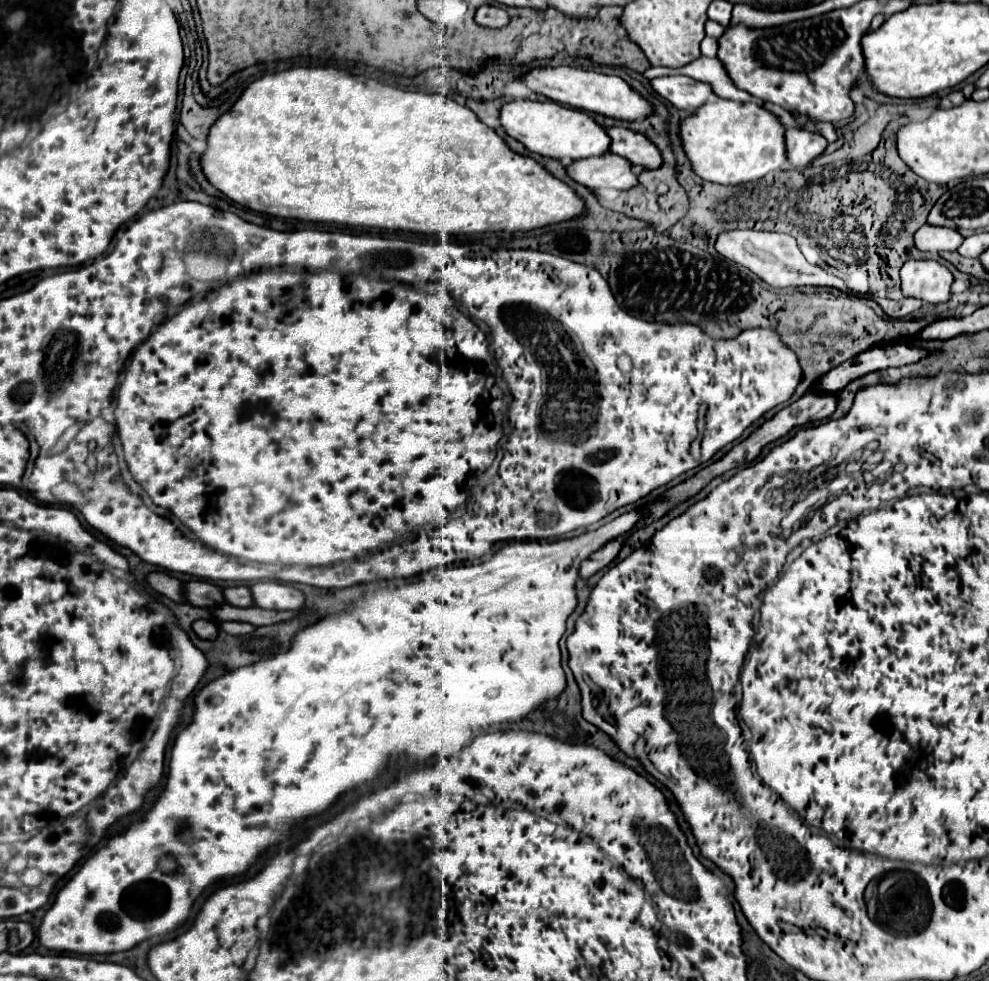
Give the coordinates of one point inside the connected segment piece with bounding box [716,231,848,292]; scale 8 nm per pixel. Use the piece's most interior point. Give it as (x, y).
(774, 257)

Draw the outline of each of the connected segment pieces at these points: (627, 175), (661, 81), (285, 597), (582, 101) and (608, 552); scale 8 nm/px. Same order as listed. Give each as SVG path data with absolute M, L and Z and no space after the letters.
M612 153L574 161L568 167L568 173L574 181L584 183L592 189L602 189L602 187L632 189L638 185L638 175L634 173L632 163Z
M676 75L676 77L656 77L652 79L652 89L670 101L678 109L696 111L700 109L712 95L712 87L704 81L696 81L692 77Z
M258 581L250 585L254 607L272 609L272 611L296 611L302 607L304 597L292 585L276 581Z
M546 67L526 73L522 77L522 83L558 103L566 103L576 109L608 115L622 121L638 121L654 115L654 105L616 75L602 75L596 71L584 71L580 67Z
M618 537L618 539L612 539L610 543L602 545L598 551L594 551L582 565L580 565L580 577L590 577L594 575L596 571L600 571L602 567L606 567L622 549L624 545L624 539Z

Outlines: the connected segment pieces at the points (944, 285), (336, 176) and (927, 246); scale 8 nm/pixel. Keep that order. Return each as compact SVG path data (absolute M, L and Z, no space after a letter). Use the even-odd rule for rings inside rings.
M910 259L900 269L904 297L916 297L928 303L944 303L950 299L952 273L946 265L932 259Z
M294 67L278 71L256 79L234 103L234 107L222 115L210 129L208 149L202 155L202 169L208 181L220 189L232 201L250 207L252 211L300 219L300 221L320 221L320 223L342 223L342 225L362 225L394 231L412 231L412 233L442 233L442 235L464 235L464 233L484 233L484 231L532 231L546 225L556 225L568 219L578 219L586 213L584 199L564 181L546 171L528 155L512 151L506 141L488 125L484 125L468 107L458 105L456 101L420 91L404 91L390 85L382 85L374 79L352 75L334 67Z
M924 223L924 227L920 227L920 231L914 235L914 243L920 247L920 251L956 251L962 241L964 237L956 229L930 223Z

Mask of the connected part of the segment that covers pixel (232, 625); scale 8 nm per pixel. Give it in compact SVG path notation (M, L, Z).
M222 621L220 629L226 631L226 633L230 633L230 635L246 635L246 633L254 631L254 625L240 623L240 621Z

